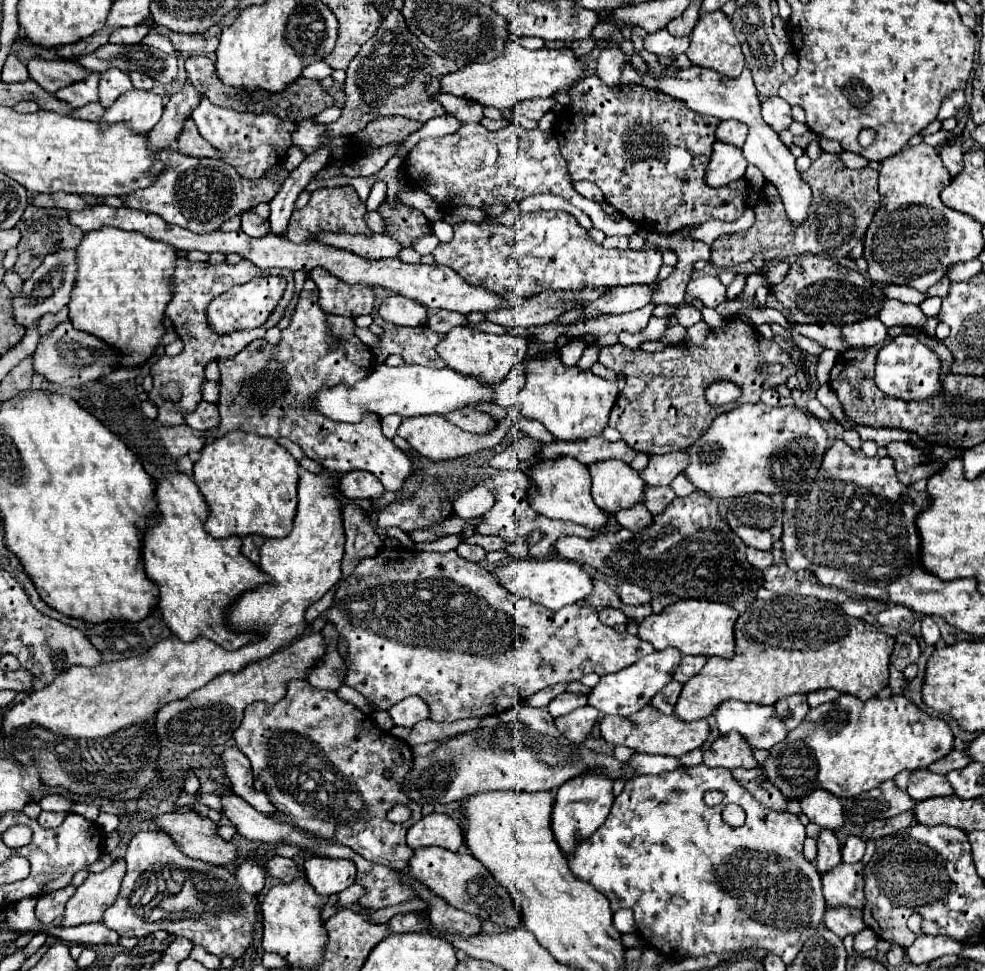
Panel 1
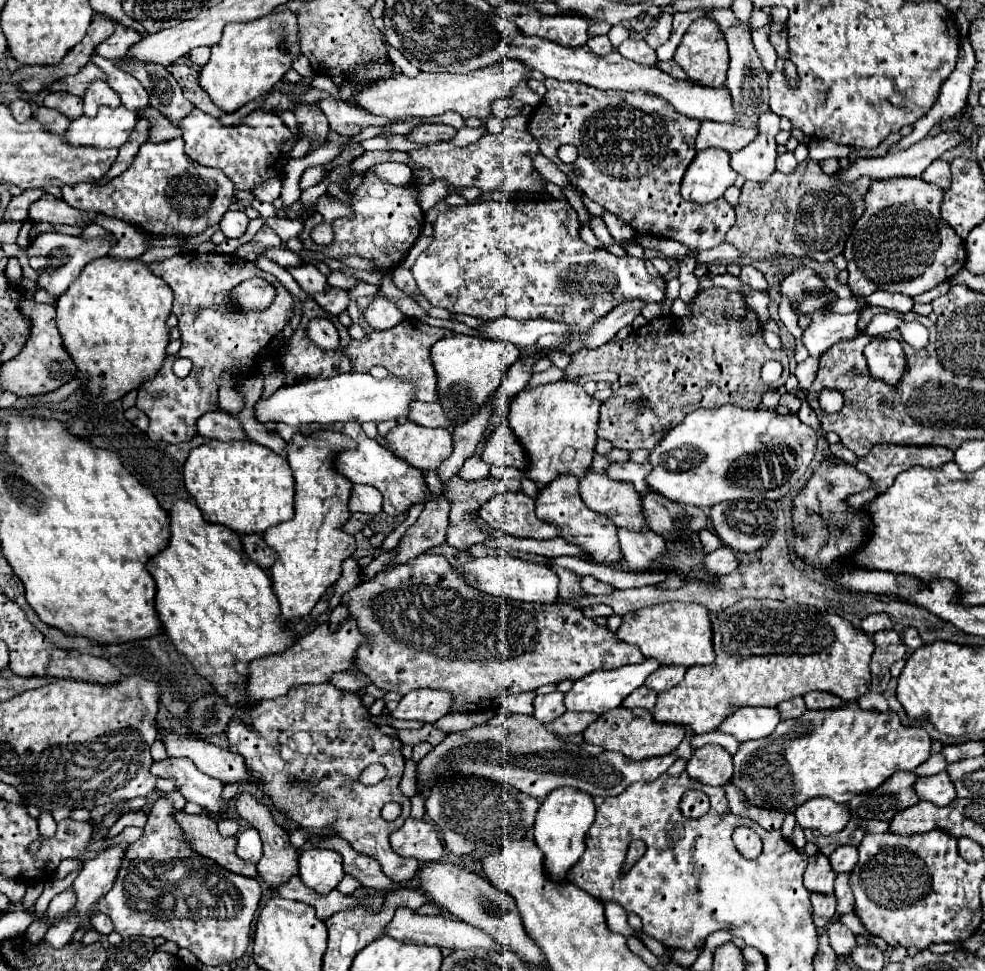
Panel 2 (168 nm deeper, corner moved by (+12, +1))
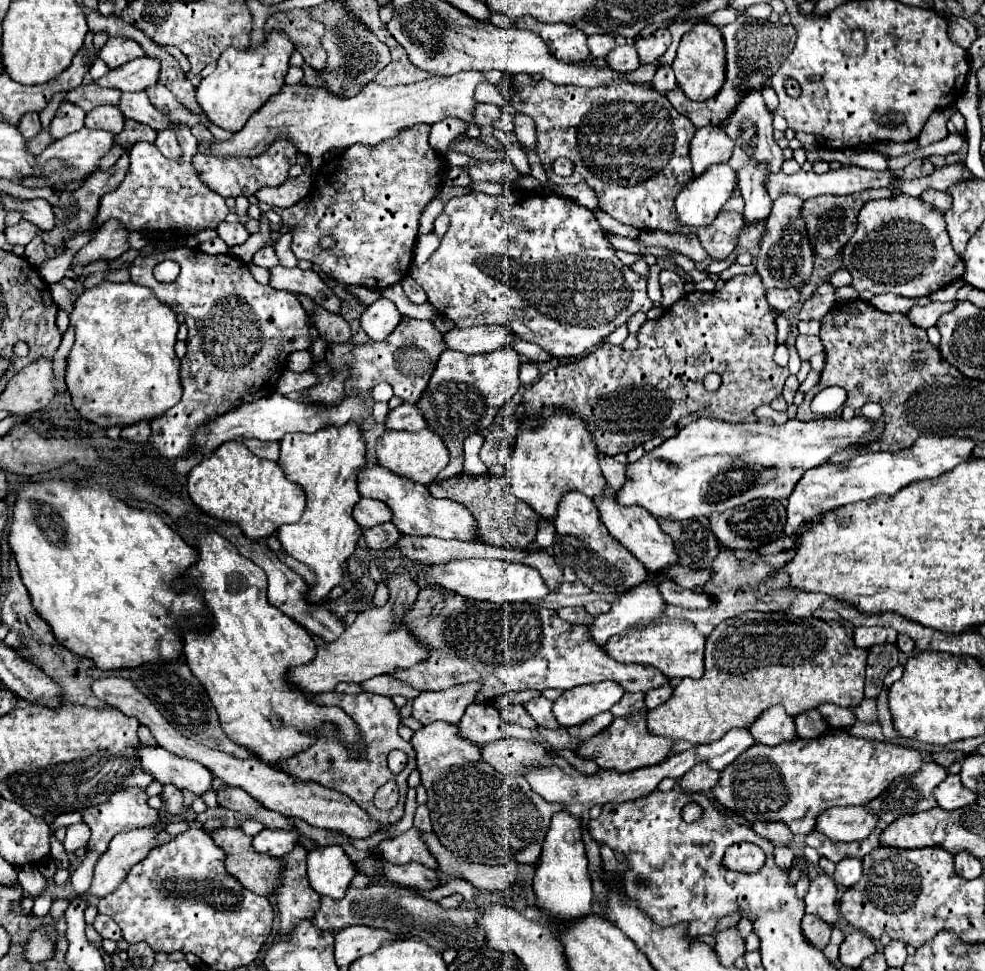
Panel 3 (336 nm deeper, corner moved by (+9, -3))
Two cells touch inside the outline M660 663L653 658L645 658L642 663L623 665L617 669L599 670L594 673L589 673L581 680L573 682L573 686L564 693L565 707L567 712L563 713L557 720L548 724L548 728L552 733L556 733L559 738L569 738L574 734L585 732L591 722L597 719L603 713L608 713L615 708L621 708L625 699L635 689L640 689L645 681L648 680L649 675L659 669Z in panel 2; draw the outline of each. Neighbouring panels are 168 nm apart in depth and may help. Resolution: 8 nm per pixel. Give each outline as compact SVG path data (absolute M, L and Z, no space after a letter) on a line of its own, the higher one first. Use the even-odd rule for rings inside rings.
M645 658L642 663L623 665L617 669L599 670L594 673L589 673L581 680L573 682L573 686L564 693L565 707L567 711L572 712L591 712L600 716L603 713L608 713L615 708L621 708L625 699L635 689L640 689L649 675L659 669L660 663L653 658Z
M567 711L558 717L557 720L548 724L552 733L556 733L559 738L569 738L574 734L585 732L591 722L597 719L597 714L591 712Z

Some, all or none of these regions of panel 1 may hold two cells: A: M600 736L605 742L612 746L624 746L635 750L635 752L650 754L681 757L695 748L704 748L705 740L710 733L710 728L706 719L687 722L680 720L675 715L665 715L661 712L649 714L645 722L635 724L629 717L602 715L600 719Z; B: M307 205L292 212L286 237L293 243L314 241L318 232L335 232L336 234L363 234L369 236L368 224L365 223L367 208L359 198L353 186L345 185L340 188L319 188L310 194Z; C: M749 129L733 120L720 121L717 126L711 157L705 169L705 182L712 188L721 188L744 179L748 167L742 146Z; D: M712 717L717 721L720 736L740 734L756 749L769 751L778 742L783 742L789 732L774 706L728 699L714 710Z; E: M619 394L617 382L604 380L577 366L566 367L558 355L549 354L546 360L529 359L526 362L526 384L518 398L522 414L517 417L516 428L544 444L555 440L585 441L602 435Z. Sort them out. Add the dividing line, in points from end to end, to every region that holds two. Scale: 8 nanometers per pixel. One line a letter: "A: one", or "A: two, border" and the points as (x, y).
A: one
B: one
C: two, border (716, 141), (725, 141), (741, 148)
D: one
E: two, border (521, 414), (528, 419), (538, 421), (556, 439)

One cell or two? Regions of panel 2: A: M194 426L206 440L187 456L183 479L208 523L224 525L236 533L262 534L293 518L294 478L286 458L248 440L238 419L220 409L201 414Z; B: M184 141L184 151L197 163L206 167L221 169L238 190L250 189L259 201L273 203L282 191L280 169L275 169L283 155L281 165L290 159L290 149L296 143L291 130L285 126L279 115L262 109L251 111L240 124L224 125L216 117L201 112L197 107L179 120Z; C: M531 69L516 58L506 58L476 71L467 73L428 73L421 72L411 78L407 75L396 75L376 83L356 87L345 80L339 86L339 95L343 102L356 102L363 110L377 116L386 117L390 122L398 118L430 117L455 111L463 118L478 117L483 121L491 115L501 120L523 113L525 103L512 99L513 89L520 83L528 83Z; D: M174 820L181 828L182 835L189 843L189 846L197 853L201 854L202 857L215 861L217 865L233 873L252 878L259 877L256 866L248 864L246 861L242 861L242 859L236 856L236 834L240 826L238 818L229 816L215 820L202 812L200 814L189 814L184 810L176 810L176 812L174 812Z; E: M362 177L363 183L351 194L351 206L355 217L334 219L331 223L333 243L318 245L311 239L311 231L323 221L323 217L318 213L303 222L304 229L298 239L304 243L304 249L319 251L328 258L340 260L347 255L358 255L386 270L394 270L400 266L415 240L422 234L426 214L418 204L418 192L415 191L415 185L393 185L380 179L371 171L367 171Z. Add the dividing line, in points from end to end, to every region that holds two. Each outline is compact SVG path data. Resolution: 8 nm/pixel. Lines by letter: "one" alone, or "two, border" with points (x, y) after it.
A: two, border (246, 438), (226, 440), (210, 438), (206, 440)
B: two, border (279, 177), (272, 176), (261, 180), (251, 189)
C: two, border (510, 97), (497, 98), (491, 105), (492, 114)
D: two, border (217, 820), (217, 831), (220, 834), (223, 836), (235, 836)
E: one

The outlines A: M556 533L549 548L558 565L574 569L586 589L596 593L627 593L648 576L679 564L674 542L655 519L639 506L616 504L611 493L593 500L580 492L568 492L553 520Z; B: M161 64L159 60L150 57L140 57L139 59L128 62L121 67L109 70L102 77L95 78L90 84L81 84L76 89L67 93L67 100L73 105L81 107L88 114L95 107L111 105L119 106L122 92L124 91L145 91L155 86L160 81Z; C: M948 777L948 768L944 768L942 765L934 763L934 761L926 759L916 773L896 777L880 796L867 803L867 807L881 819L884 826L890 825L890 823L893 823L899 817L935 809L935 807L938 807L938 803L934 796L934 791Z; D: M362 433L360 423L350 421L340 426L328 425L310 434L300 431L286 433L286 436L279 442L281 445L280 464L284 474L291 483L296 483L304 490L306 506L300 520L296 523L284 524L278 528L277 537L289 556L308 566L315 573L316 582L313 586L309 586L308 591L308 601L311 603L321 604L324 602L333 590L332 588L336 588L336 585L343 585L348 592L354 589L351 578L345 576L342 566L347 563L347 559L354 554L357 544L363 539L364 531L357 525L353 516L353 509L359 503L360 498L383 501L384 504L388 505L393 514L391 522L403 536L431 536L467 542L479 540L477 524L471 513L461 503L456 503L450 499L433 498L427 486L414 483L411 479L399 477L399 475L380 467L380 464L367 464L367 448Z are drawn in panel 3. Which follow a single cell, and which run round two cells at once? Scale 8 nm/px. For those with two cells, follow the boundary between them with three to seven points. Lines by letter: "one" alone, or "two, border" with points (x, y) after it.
A: two, border (593, 499), (601, 521), (609, 534), (630, 552), (650, 574)
B: two, border (94, 80), (100, 87), (117, 88), (121, 92)
C: one
D: two, border (367, 464), (358, 472), (357, 490), (361, 497)

